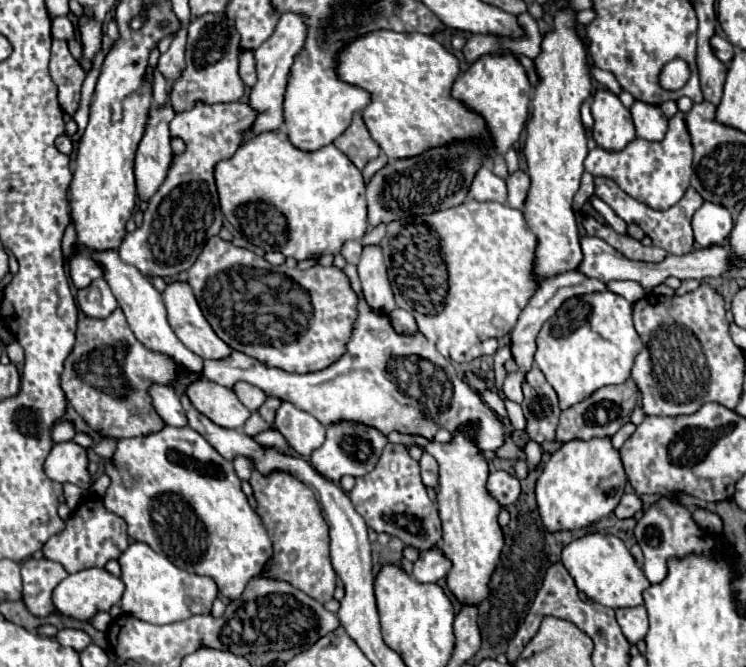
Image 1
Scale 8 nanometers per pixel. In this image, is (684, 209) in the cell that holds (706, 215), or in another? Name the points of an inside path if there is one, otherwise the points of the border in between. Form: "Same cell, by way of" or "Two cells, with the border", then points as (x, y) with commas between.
Two cells, with the border (696, 247), (693, 236), (692, 217), (694, 216), (694, 213), (705, 202)

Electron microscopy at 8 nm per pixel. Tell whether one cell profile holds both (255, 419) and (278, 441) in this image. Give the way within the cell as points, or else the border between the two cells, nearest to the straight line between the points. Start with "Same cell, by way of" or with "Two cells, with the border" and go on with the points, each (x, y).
Two cells, with the border (252, 436), (257, 435), (258, 433), (263, 433), (264, 431), (271, 429), (272, 427)

